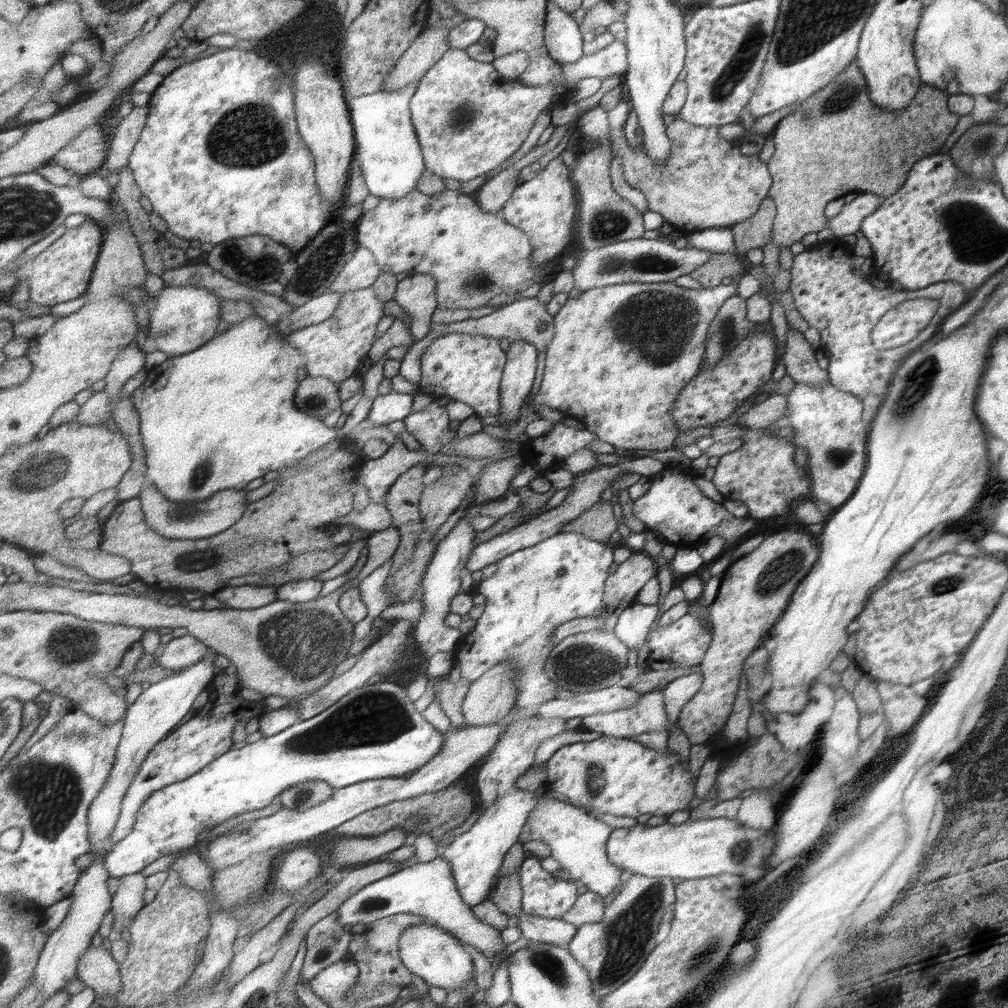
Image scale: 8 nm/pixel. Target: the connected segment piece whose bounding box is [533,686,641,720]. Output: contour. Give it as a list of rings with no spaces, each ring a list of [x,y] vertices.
[[[611,686],[607,690],[595,690],[595,692],[583,692],[573,698],[553,698],[533,714],[537,720],[555,720],[555,718],[587,718],[595,714],[609,714],[627,706],[633,706],[641,700],[641,692],[635,692],[631,688],[623,686]]]

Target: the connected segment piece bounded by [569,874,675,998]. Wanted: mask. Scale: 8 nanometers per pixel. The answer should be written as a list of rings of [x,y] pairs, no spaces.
[[[629,878],[629,886],[607,906],[605,918],[599,922],[587,922],[579,928],[577,936],[569,944],[571,954],[589,970],[593,992],[597,998],[605,998],[627,984],[643,966],[647,956],[657,946],[651,938],[657,934],[663,910],[675,902],[673,878]]]

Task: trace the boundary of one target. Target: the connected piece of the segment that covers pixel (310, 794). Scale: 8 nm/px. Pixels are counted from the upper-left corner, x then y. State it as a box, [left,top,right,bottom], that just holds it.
[279,780,337,810]

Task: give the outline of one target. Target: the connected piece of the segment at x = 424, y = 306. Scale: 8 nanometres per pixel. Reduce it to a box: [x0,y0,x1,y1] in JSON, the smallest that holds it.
[395,274,437,340]

